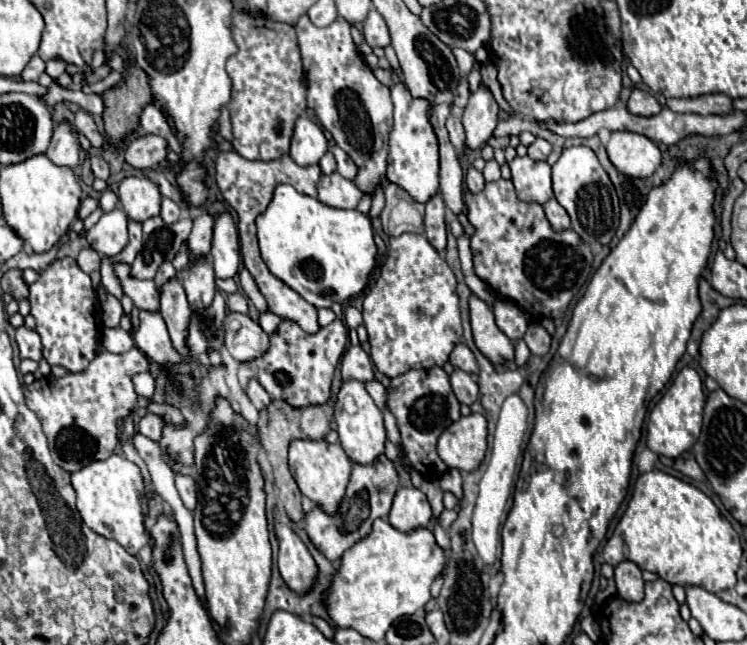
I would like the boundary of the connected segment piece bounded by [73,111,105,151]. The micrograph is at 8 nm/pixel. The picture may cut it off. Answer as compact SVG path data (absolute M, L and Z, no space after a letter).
M85 111L75 113L75 123L73 123L73 125L75 125L75 129L77 129L79 133L83 133L83 135L93 143L95 149L103 151L105 139L103 139L103 135L99 133L99 129L97 129L97 125L95 125L95 121L91 119L89 113L85 113Z

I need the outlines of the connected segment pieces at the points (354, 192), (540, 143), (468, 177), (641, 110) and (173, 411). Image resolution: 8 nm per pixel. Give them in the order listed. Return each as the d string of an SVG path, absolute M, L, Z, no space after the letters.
M337 171L331 175L323 175L317 185L317 199L329 207L355 209L361 197L363 193L357 189L357 185L341 177Z
M535 139L529 147L527 147L527 155L531 157L531 159L535 159L535 161L543 161L543 159L547 159L547 155L551 153L551 145L545 141L545 139Z
M473 165L465 171L465 185L473 193L479 193L483 189L483 185L485 185L485 179L483 179L481 171L477 171Z
M633 89L629 103L627 103L627 111L641 115L641 117L651 117L661 111L661 105L651 93L647 93L643 89Z
M149 401L147 403L147 411L149 413L153 413L153 415L157 415L157 417L161 417L163 419L163 423L171 423L171 425L177 425L177 427L183 427L187 421L185 421L185 417L181 415L181 411L177 409L177 407L173 407L173 405L165 405L165 403L155 403L155 401Z

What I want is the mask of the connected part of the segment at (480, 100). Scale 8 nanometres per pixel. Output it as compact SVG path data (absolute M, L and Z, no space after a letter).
M479 87L477 93L469 97L463 113L463 127L465 127L465 151L479 151L483 143L493 135L497 127L497 113L499 105L493 99L487 87Z

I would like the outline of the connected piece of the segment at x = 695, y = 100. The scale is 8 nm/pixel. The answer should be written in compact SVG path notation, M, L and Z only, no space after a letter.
M699 95L699 97L681 97L667 99L667 107L677 113L697 113L697 115L725 115L731 113L731 99L727 95Z

